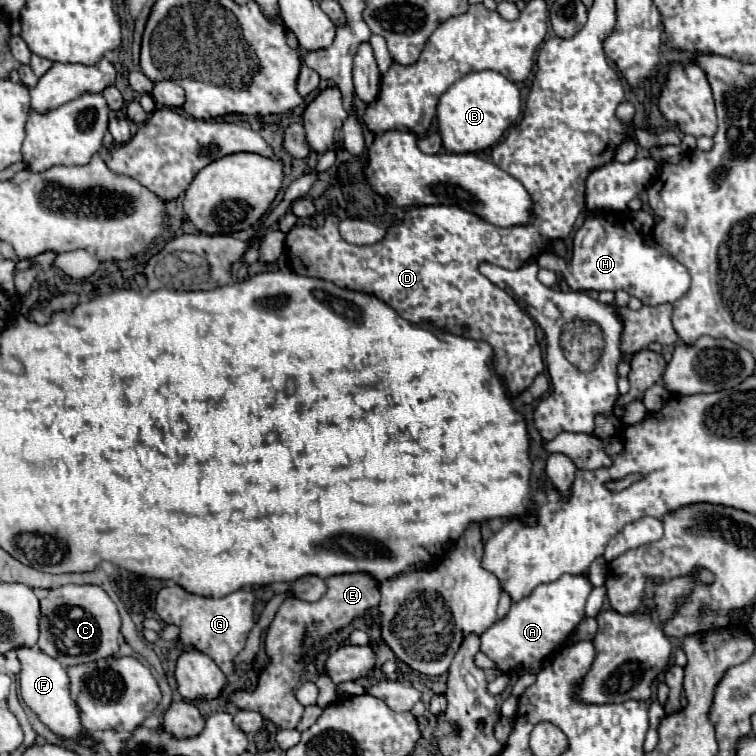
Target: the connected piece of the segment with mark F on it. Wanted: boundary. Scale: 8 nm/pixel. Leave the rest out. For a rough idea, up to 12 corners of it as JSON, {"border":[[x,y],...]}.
{"border":[[18,648],[22,698],[62,740],[94,746],[66,668]]}

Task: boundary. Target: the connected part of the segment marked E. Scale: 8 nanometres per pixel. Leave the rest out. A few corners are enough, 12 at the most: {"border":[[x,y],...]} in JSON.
{"border":[[368,574],[328,578],[318,602],[286,598],[268,628],[272,658],[242,710],[296,728],[302,656],[378,606]]}

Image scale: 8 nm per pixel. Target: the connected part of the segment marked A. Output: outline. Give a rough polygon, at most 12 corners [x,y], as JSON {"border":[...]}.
{"border":[[586,576],[540,584],[482,634],[502,672],[540,670],[584,618]]}

